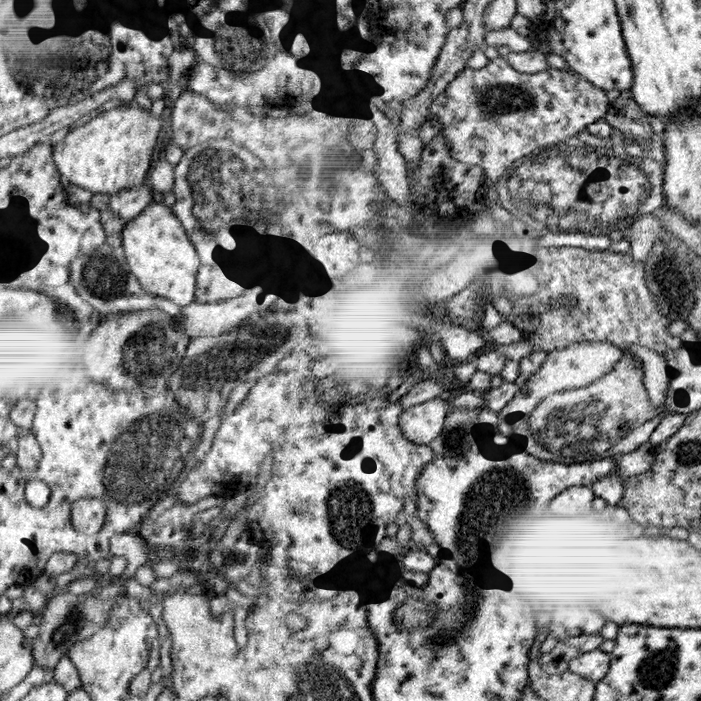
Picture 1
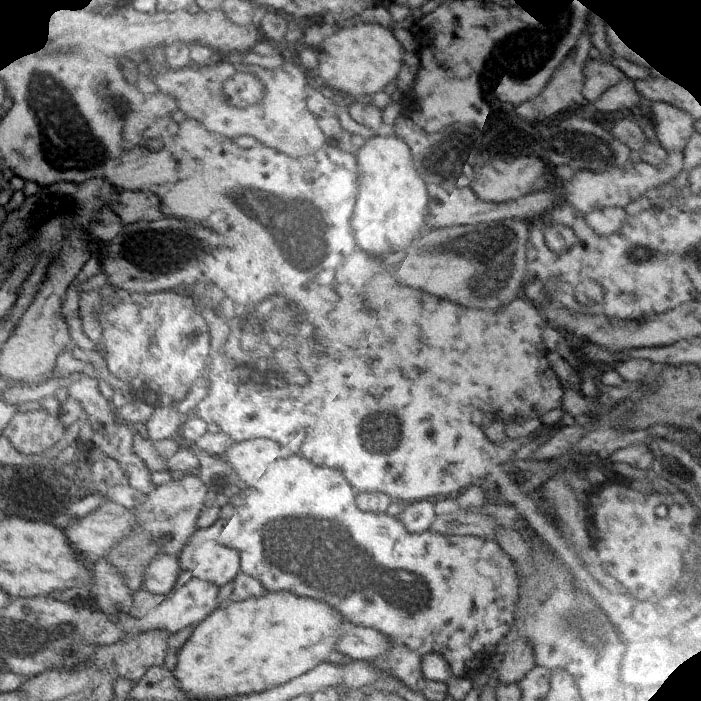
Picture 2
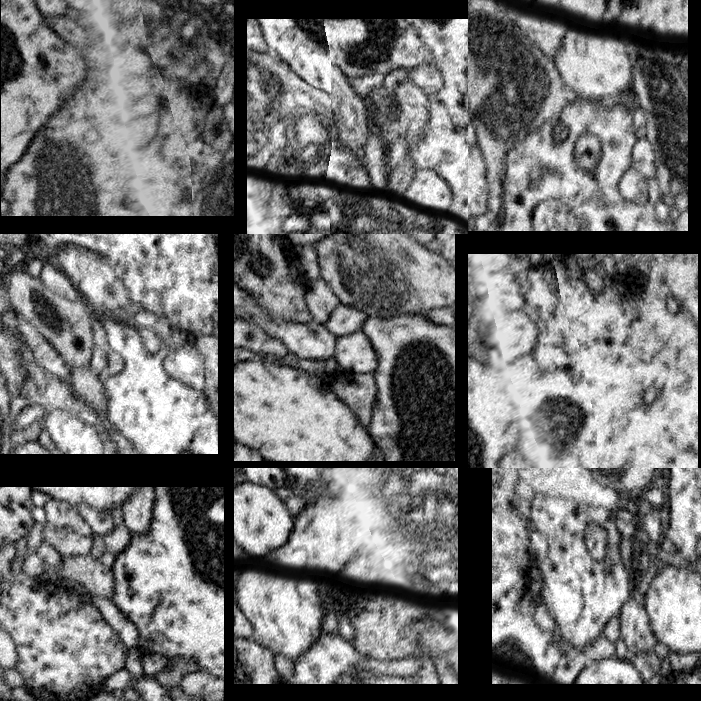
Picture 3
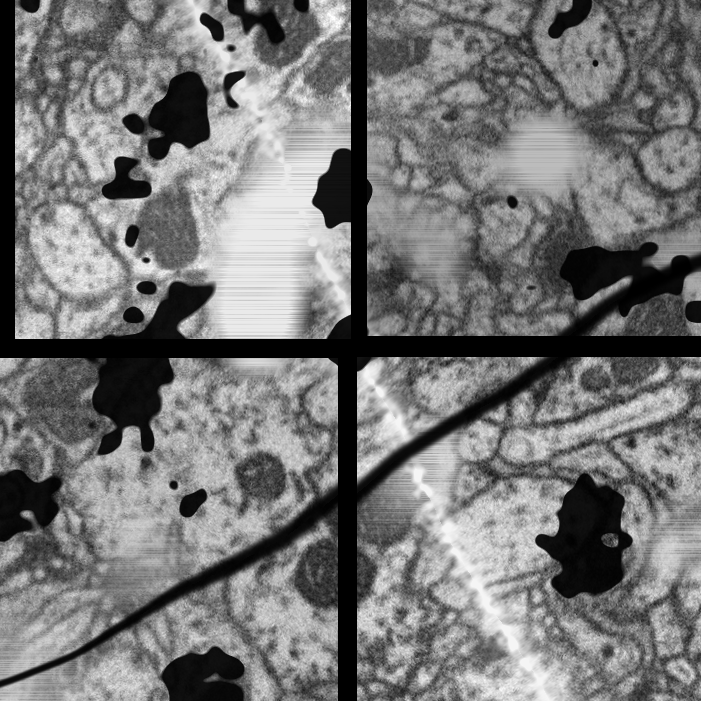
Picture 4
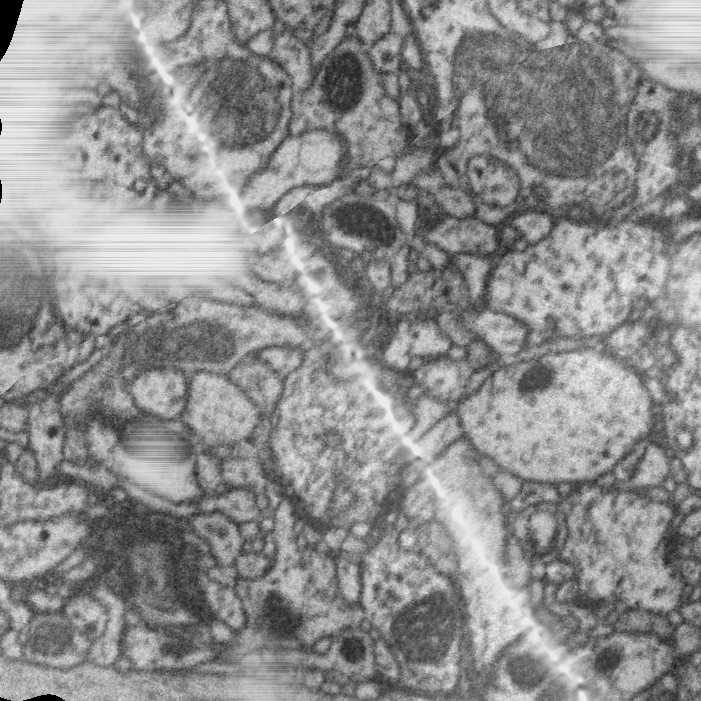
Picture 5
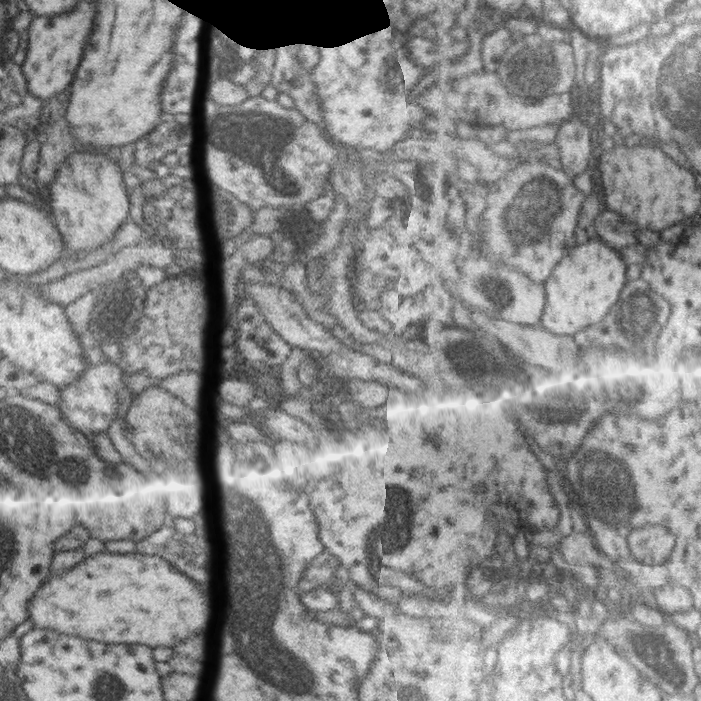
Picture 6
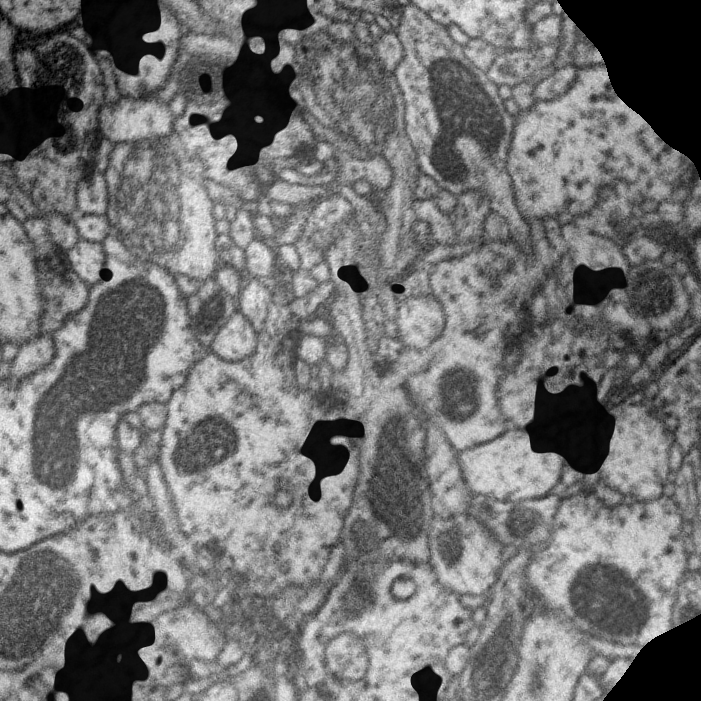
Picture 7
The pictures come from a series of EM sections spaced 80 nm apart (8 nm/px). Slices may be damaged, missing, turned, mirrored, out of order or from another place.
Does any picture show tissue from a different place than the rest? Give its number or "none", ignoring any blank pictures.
5

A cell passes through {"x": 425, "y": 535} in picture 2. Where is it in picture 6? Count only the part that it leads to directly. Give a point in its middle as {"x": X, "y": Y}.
{"x": 270, "y": 687}

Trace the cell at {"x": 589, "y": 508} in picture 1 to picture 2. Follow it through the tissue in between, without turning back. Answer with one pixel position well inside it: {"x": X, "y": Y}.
{"x": 220, "y": 565}

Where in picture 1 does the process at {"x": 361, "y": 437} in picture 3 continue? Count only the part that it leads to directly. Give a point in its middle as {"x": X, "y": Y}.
{"x": 661, "y": 581}

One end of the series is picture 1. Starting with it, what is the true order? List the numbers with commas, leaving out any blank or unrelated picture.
1, 6, 7, 3, 4, 2

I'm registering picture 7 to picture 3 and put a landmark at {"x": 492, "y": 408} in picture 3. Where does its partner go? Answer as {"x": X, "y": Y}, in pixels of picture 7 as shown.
{"x": 173, "y": 361}

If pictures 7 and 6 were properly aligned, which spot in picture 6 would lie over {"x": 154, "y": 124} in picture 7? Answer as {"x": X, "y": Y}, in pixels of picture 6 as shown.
{"x": 125, "y": 391}

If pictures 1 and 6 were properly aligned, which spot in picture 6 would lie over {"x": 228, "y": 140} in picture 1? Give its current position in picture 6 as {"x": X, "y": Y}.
{"x": 530, "y": 165}

